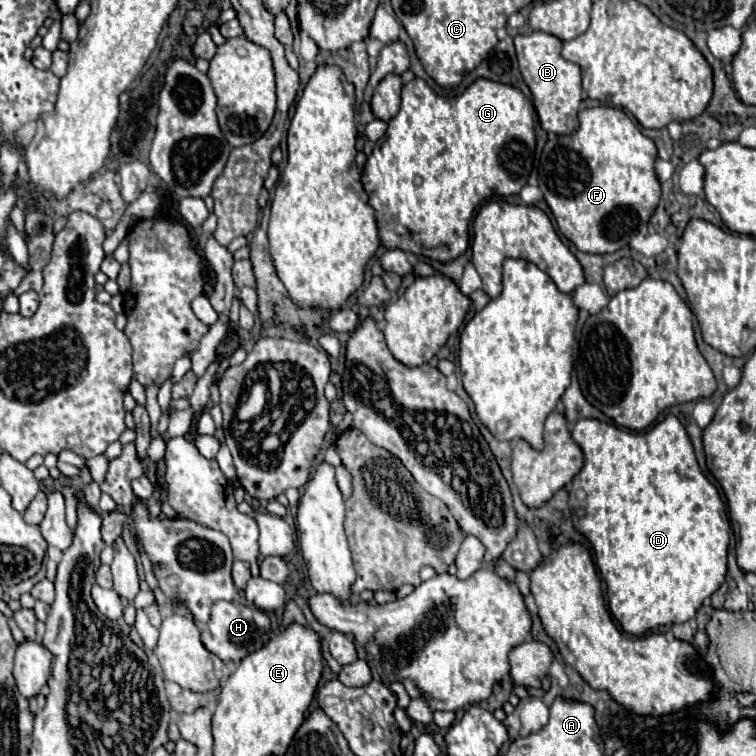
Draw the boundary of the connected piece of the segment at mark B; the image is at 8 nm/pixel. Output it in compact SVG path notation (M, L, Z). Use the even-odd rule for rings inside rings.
M532 31L528 35L516 35L514 45L516 45L520 73L532 91L533 104L542 129L556 135L574 133L579 125L580 104L585 98L582 83L580 83L580 67L572 61L566 61L560 55L562 41L550 33Z

